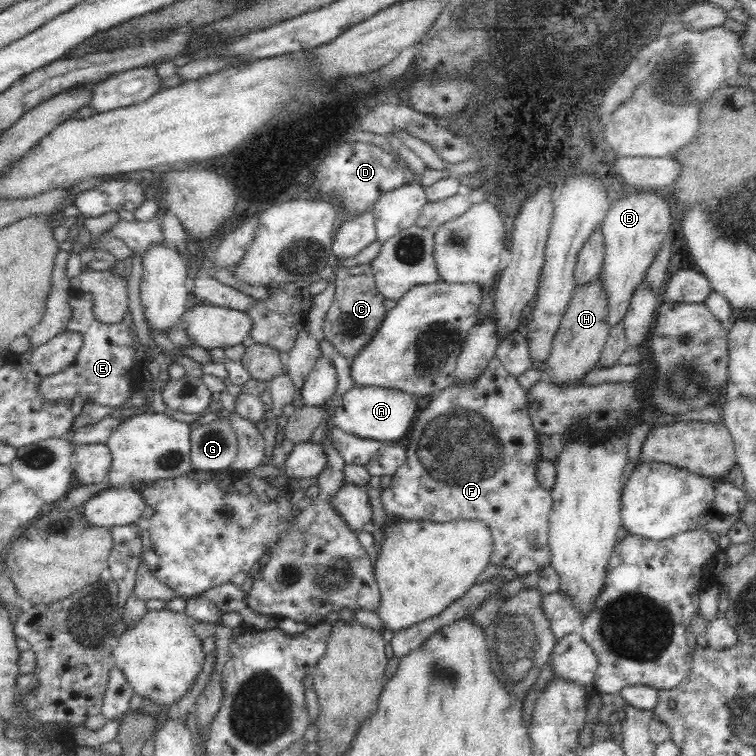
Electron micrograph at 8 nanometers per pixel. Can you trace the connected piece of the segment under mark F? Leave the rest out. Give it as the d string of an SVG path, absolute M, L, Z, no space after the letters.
M496 357L490 359L483 371L474 381L454 381L446 388L432 395L428 406L424 408L416 420L412 423L412 430L408 436L408 446L405 447L405 461L402 467L393 474L392 486L387 490L380 491L381 500L388 515L388 519L420 519L431 520L437 523L452 520L475 520L490 528L492 535L492 552L489 556L490 564L514 568L519 575L528 574L531 570L544 568L551 564L551 551L549 548L549 522L548 518L552 511L552 496L536 481L535 462L539 456L537 432L534 430L532 421L526 410L527 397L525 390L520 387L516 377L508 372L508 369Z

